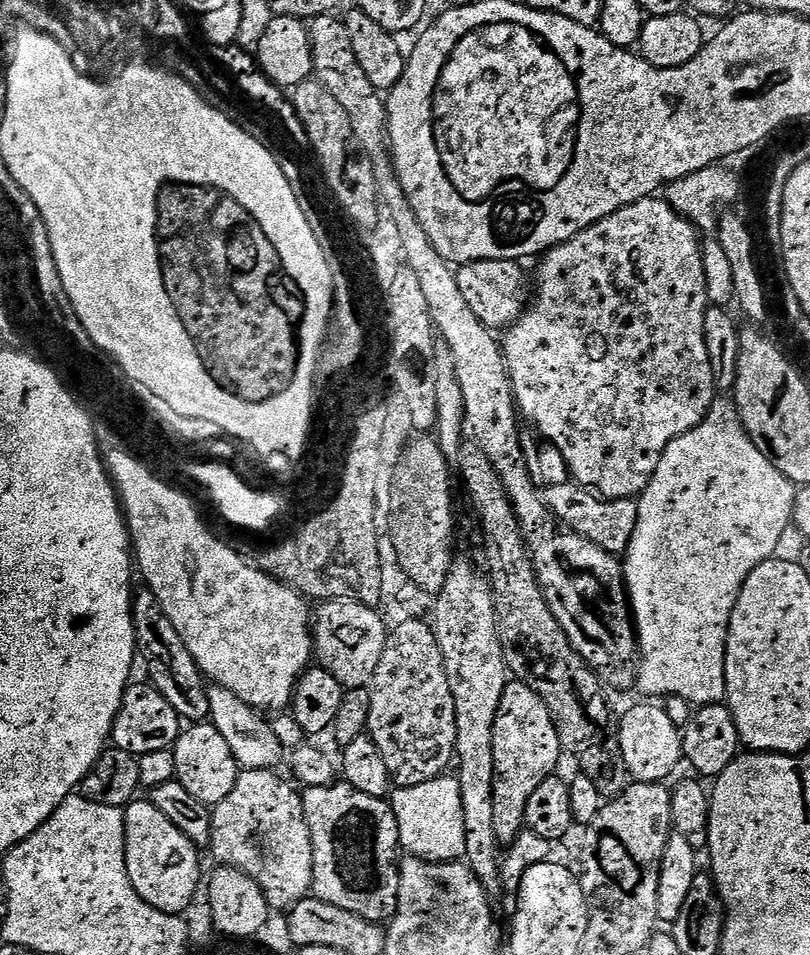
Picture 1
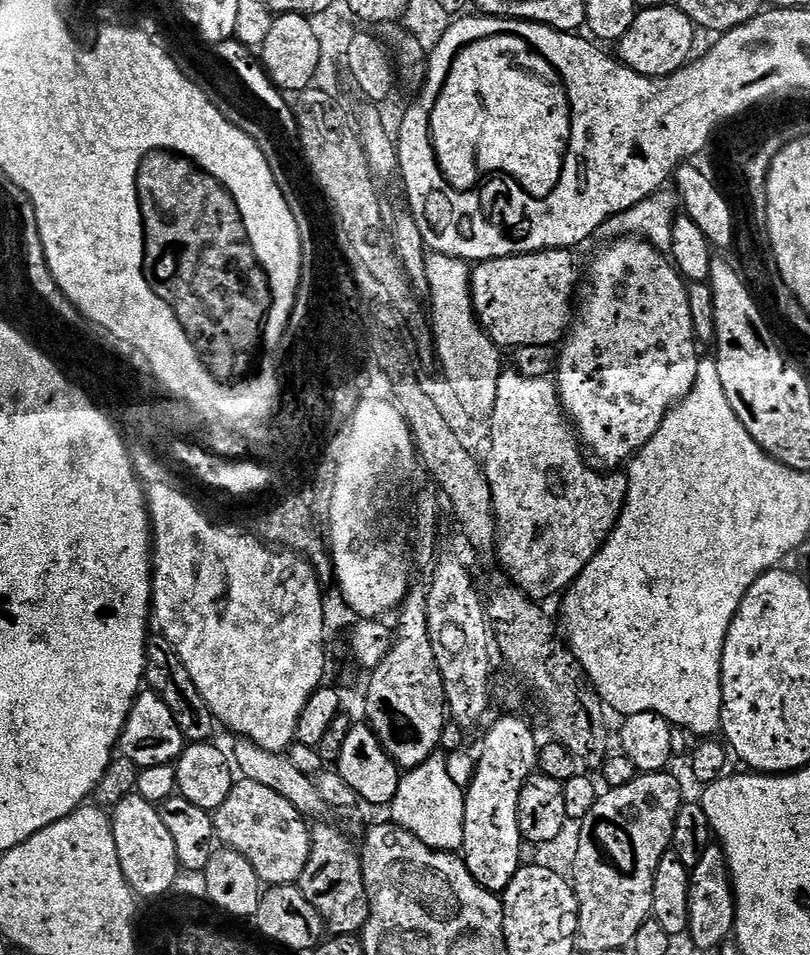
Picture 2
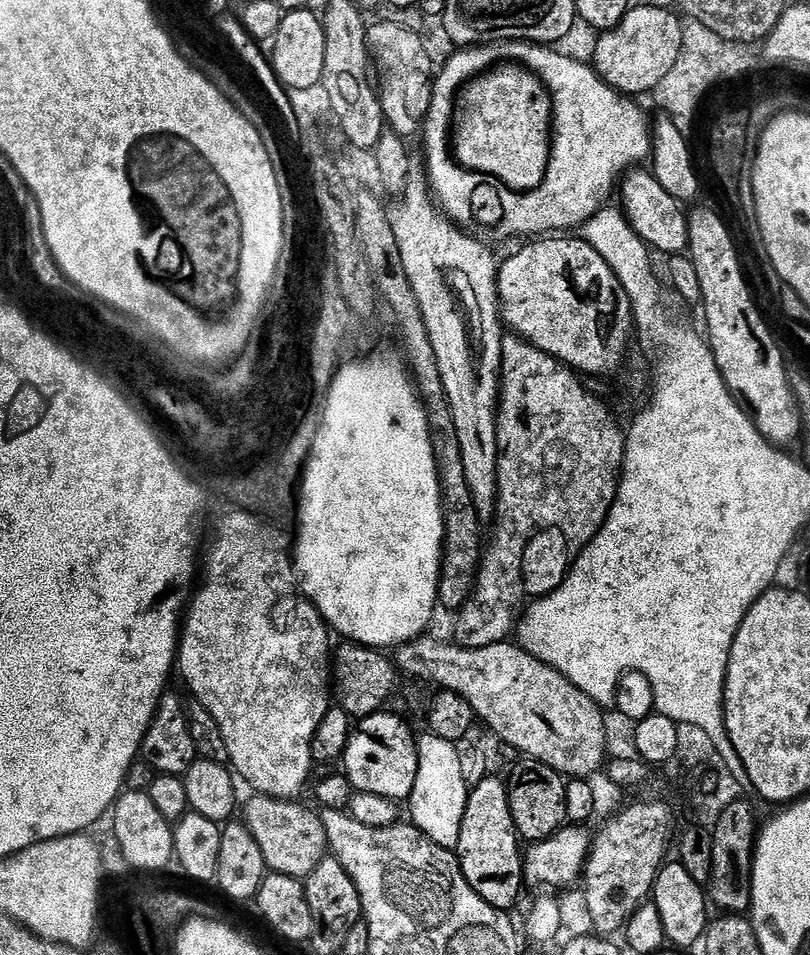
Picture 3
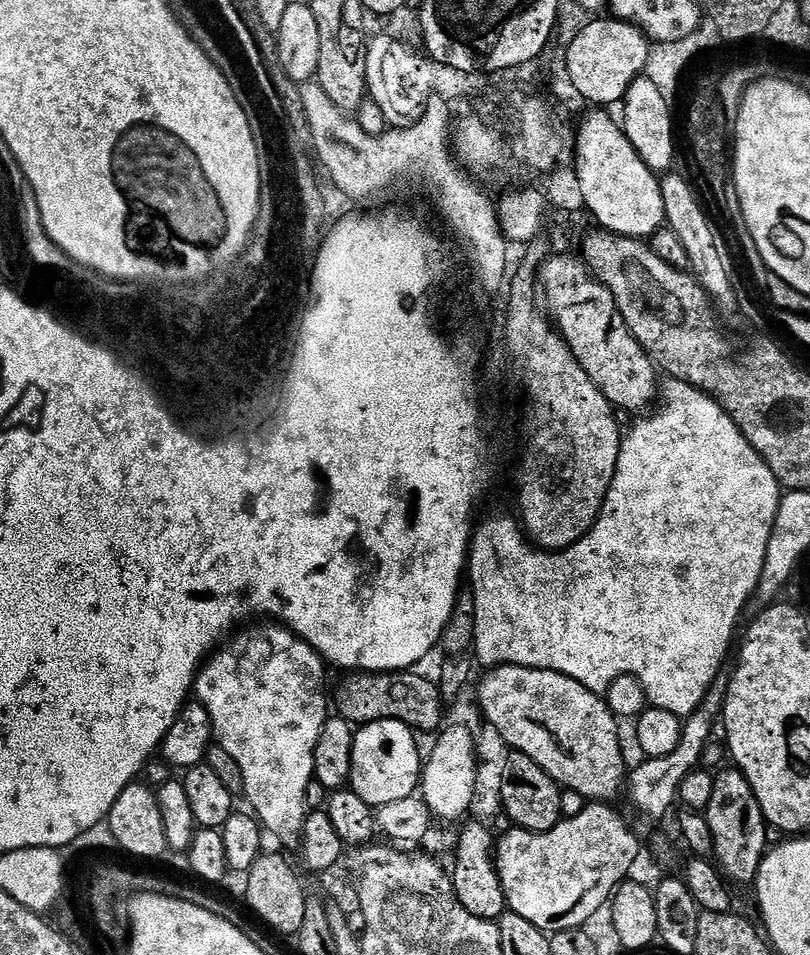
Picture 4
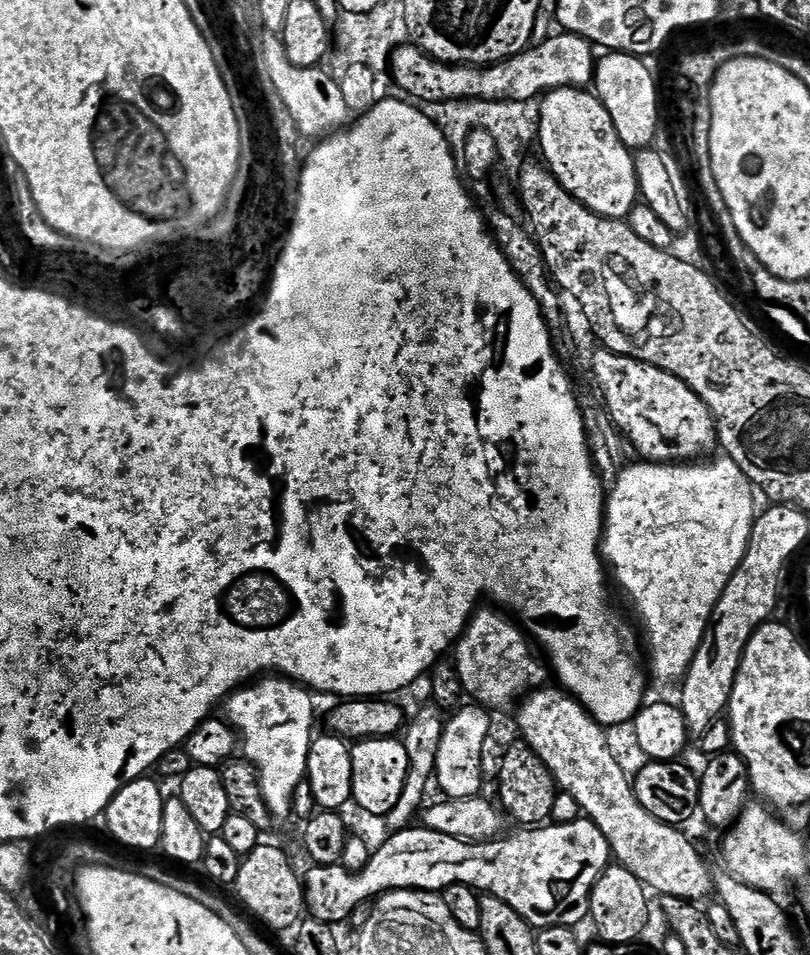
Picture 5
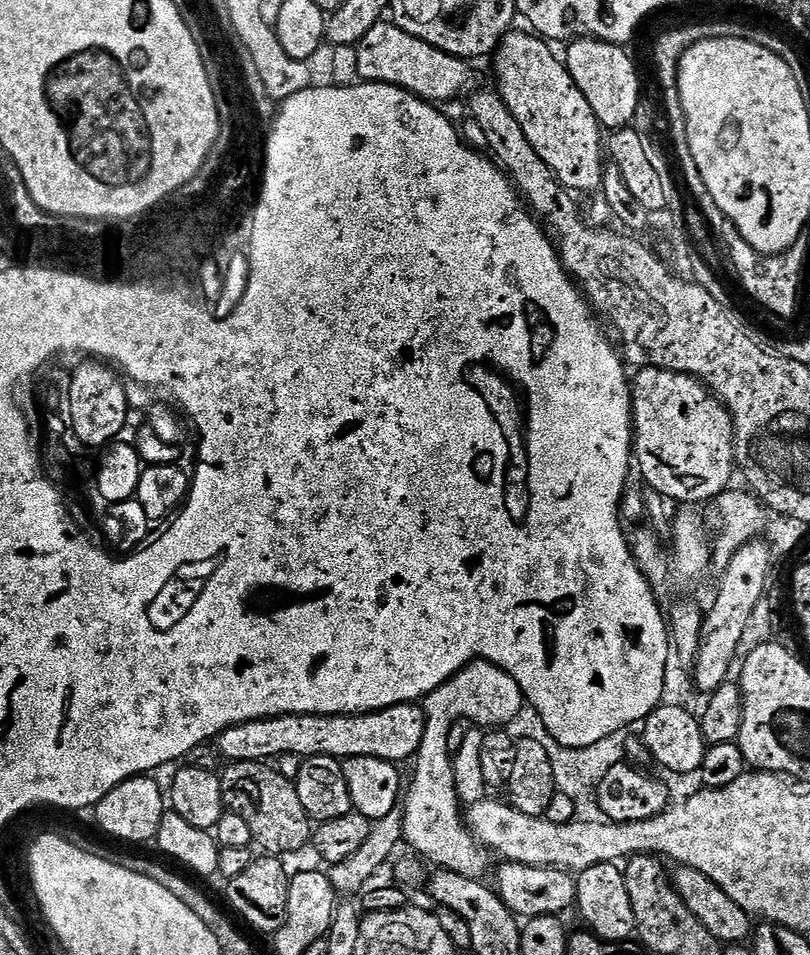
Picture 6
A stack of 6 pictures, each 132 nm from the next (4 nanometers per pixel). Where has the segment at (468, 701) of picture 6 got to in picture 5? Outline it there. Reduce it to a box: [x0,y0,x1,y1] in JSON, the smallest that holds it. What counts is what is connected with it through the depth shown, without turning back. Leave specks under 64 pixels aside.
[454,606,550,710]

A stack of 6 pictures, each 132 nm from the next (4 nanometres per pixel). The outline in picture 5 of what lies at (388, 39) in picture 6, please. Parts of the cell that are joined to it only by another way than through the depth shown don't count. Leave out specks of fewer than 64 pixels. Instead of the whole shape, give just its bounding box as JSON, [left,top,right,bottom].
[390,34,598,103]

